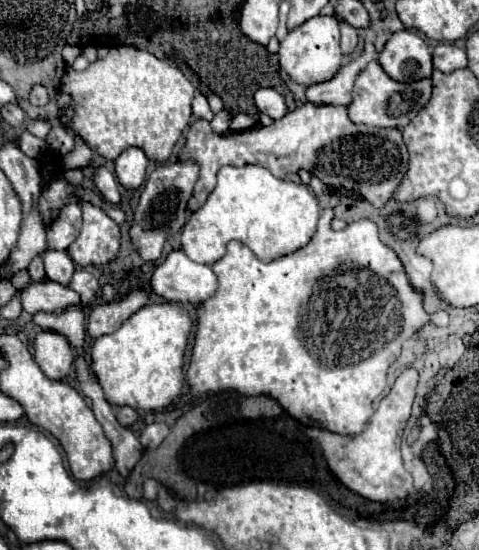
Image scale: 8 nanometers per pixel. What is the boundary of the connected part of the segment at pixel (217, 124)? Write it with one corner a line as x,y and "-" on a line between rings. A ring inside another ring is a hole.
221,111
221,113
217,113
217,115
209,121
209,125
213,127
213,131
217,131
219,135
223,135
223,133
229,131
229,123
231,123
231,113
229,113
229,111

